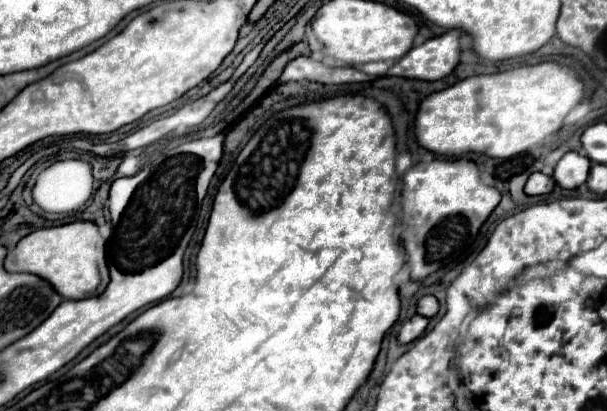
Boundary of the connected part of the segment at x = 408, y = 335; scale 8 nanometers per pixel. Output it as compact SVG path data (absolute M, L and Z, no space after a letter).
M413 316L411 320L407 320L407 322L401 326L401 330L399 330L399 334L397 334L397 340L399 340L401 344L409 344L409 342L417 340L417 338L425 332L427 324L429 324L427 318L423 318L423 316Z

